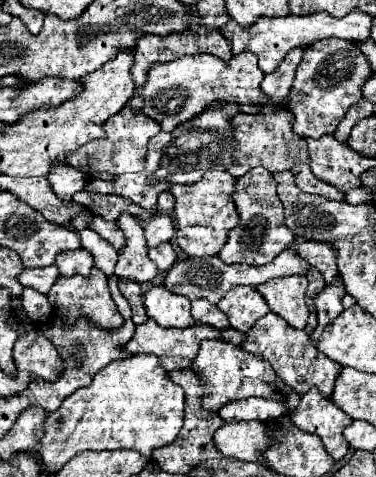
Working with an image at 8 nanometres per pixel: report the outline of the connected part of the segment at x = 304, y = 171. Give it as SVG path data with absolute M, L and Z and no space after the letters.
M296 164L292 168L292 174L296 178L296 186L302 190L302 192L308 192L308 194L318 194L318 196L324 196L328 200L346 200L346 192L338 190L338 188L332 188L320 180L316 180L310 172L310 168L306 164Z

